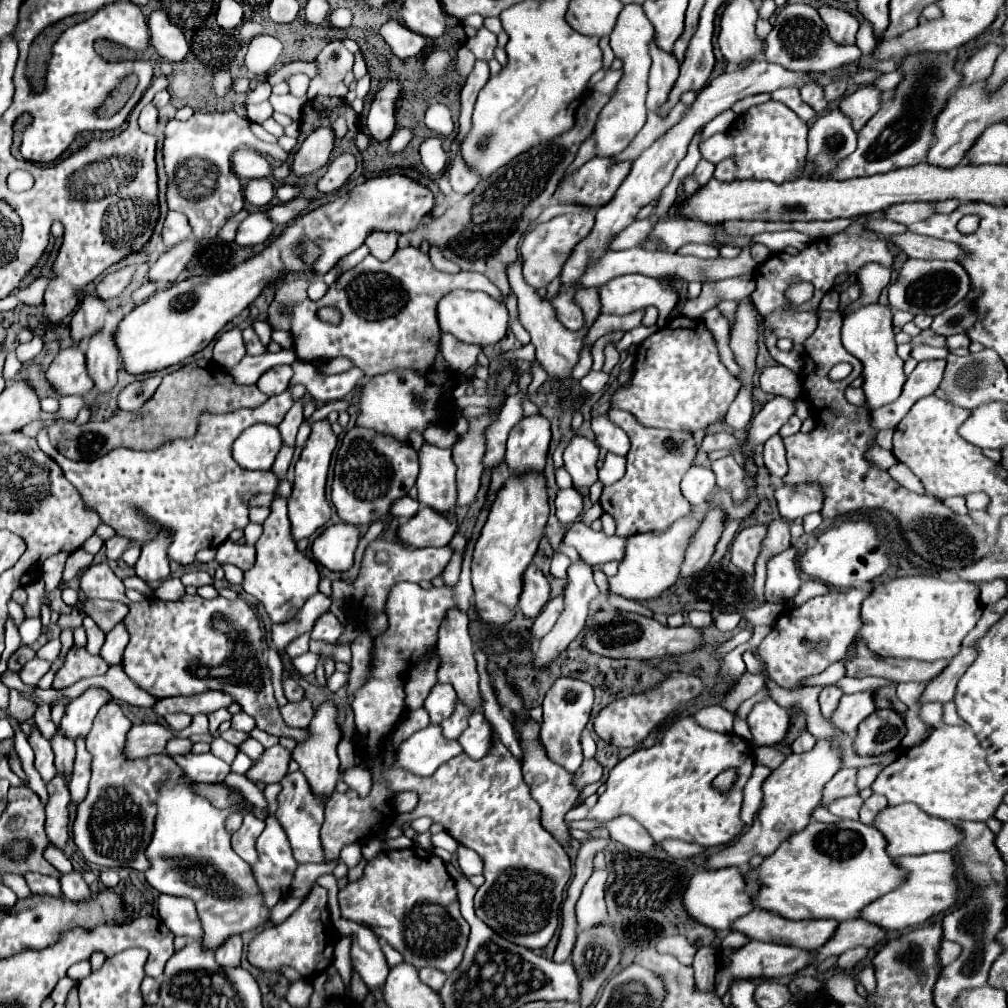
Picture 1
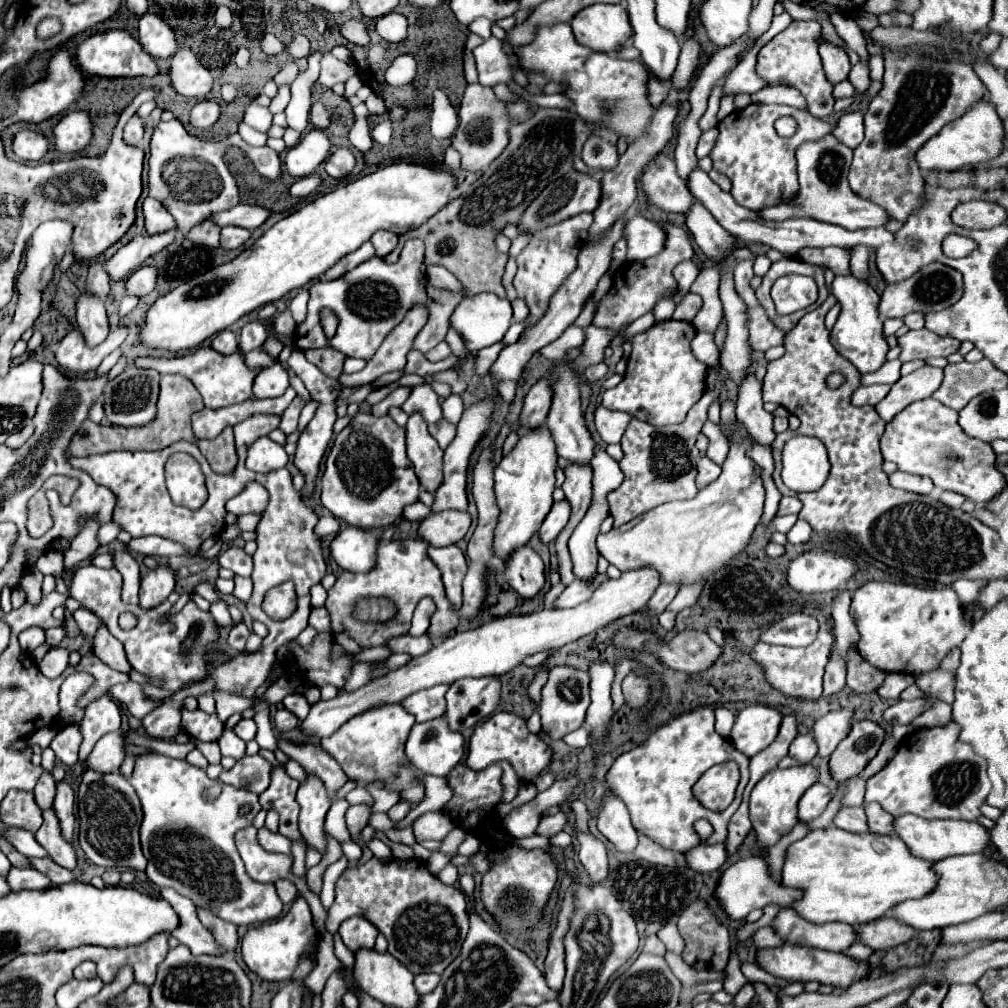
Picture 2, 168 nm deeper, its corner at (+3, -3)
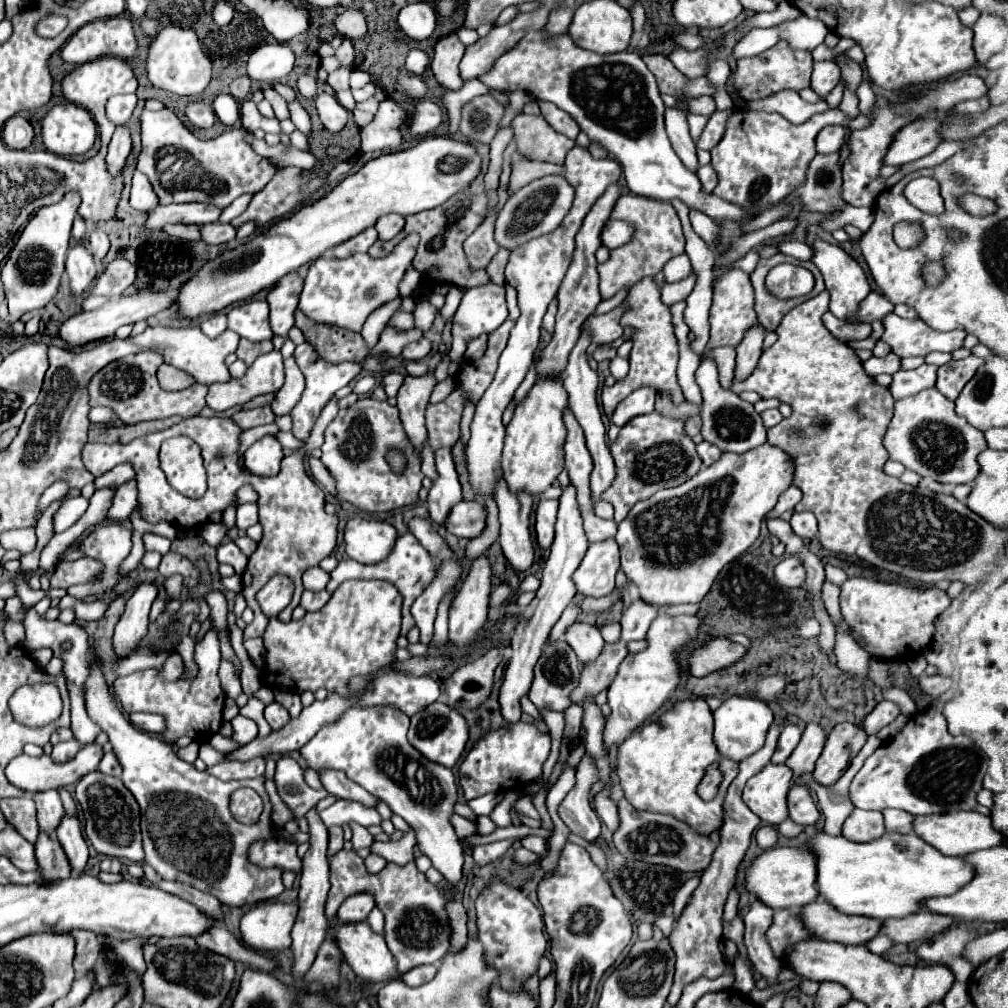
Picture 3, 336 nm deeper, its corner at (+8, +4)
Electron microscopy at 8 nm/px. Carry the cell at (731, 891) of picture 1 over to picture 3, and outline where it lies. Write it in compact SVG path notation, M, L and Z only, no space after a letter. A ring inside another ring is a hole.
M774 847L764 851L746 869L746 887L772 909L802 909L804 905L818 899L814 851L808 847Z

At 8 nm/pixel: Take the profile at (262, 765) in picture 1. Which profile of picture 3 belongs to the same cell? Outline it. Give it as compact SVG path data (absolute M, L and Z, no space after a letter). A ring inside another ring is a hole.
M262 757L240 763L240 761L222 761L214 767L208 767L208 773L222 779L222 781L232 781L232 779L252 779L260 777L264 773L266 761Z

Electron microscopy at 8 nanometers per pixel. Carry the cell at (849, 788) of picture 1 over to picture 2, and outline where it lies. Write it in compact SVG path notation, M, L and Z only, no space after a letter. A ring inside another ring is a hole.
M813 784L801 798L799 802L799 818L805 820L805 822L811 822L815 820L817 816L823 814L823 810L827 808L831 800L831 792L825 784Z

